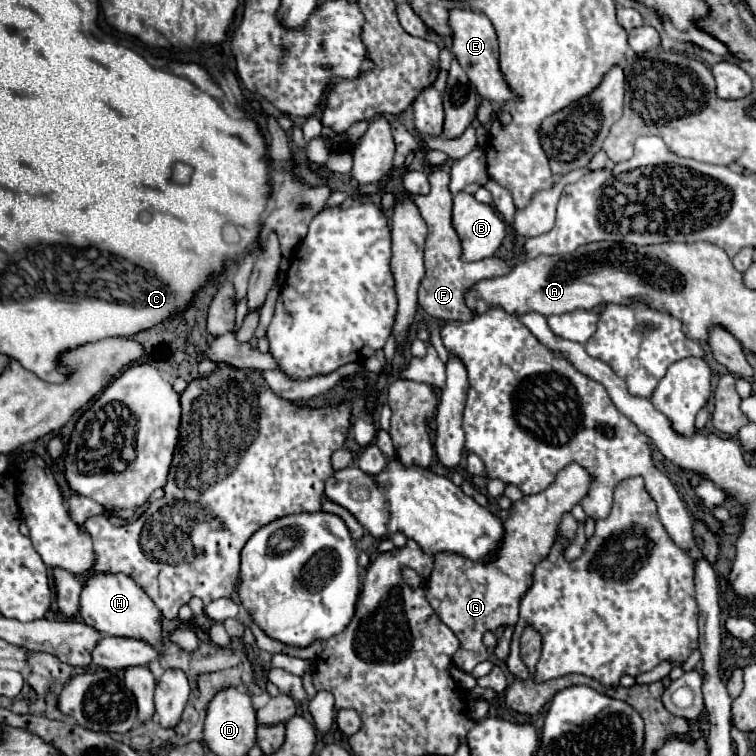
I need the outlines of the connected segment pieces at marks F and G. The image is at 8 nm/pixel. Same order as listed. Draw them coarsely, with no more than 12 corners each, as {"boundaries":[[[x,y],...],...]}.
{"boundaries":[[[432,169],[414,203],[428,223],[420,307],[470,321],[464,293],[510,271],[504,259],[462,261],[448,173]],[[570,463],[546,491],[498,515],[494,563],[438,555],[426,599],[470,673],[484,631],[518,621],[534,567],[590,471]]]}

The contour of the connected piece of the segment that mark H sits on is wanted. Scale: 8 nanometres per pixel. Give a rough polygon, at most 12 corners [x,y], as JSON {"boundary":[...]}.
{"boundary":[[96,573],[80,619],[112,637],[164,643],[162,613],[126,575]]}

